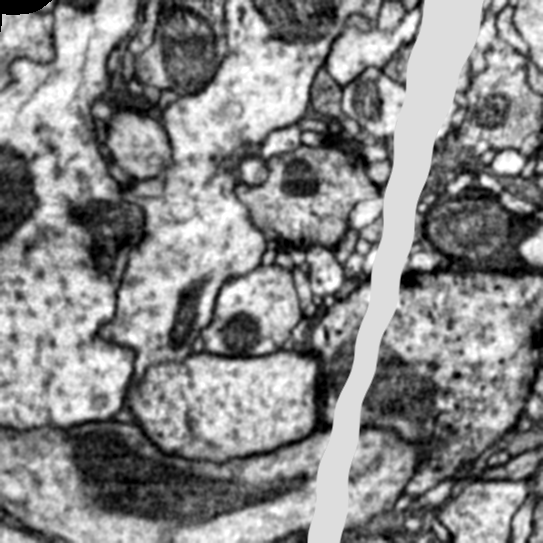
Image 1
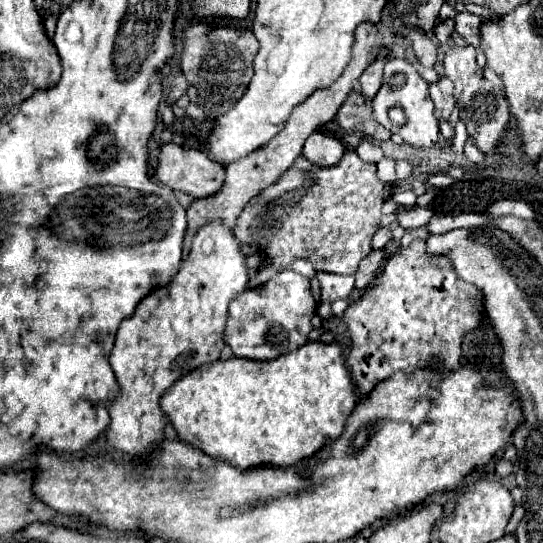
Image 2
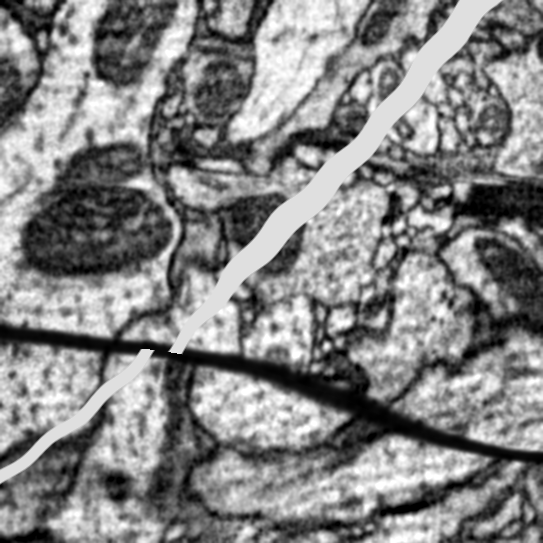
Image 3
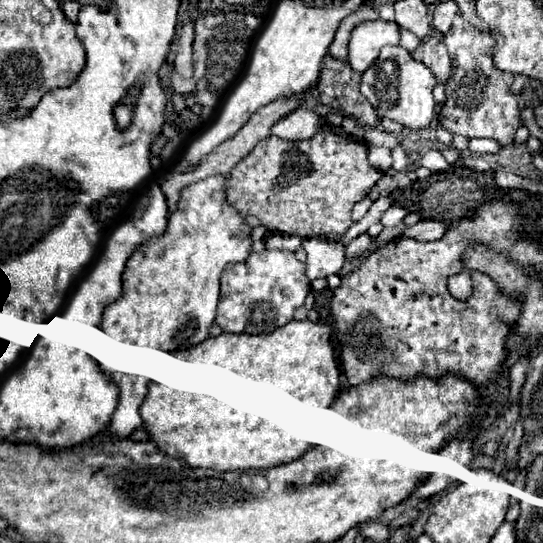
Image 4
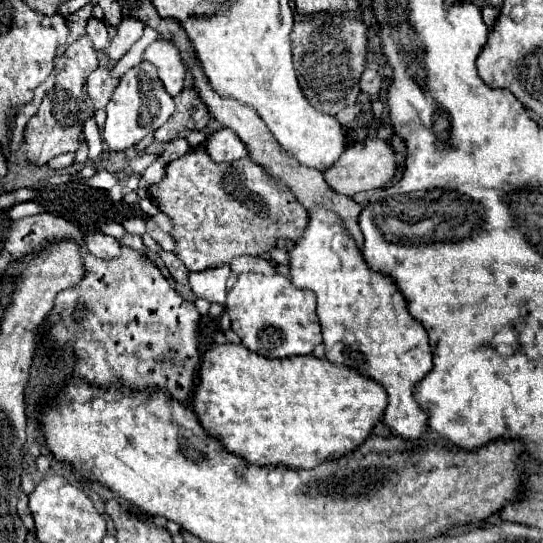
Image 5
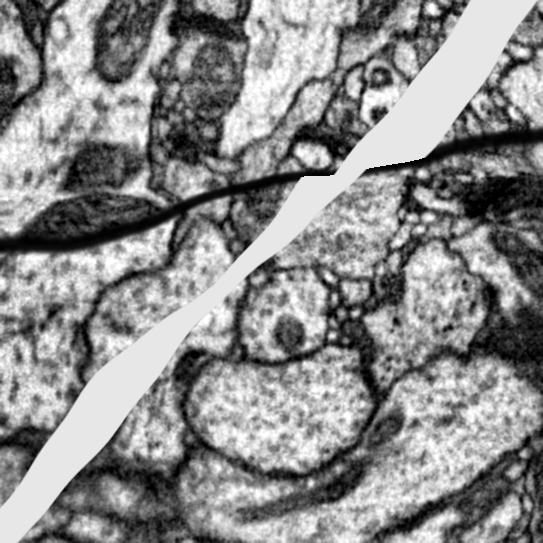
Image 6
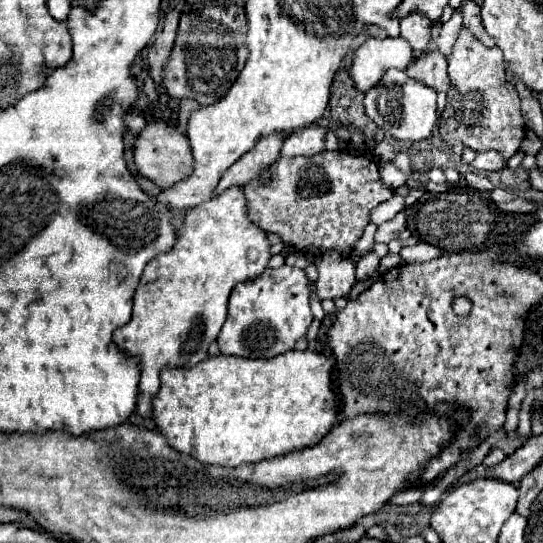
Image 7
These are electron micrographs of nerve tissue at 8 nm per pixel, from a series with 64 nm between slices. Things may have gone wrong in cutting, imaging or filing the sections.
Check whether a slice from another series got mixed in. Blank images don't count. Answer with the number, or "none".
none

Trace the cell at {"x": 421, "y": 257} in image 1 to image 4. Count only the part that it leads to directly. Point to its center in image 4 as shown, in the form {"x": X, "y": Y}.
{"x": 428, "y": 231}

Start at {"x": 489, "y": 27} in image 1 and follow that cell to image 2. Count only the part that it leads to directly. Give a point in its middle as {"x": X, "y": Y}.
{"x": 443, "y": 32}

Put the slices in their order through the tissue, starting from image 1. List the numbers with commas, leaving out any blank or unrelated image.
1, 7, 4, 5, 2, 6, 3

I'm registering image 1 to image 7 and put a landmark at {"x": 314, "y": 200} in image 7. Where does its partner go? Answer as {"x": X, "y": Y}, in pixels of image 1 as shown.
{"x": 298, "y": 197}

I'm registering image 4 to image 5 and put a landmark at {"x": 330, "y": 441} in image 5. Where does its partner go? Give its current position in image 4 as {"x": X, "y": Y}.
{"x": 200, "y": 446}

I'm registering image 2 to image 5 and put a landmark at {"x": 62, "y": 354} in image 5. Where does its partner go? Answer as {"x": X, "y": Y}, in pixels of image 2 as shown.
{"x": 480, "y": 354}

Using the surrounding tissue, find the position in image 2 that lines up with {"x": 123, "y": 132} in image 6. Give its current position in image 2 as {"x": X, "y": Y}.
{"x": 131, "y": 125}

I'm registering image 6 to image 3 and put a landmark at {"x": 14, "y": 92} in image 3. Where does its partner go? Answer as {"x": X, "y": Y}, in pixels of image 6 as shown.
{"x": 11, "y": 95}

